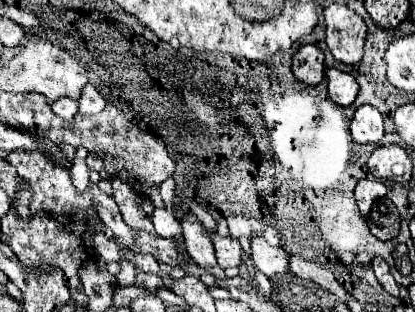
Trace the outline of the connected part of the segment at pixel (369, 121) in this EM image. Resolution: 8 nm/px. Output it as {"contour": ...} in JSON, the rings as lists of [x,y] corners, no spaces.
{"contour":[[[360,106],[352,118],[350,130],[358,144],[378,144],[384,136],[382,114],[374,106]]]}

